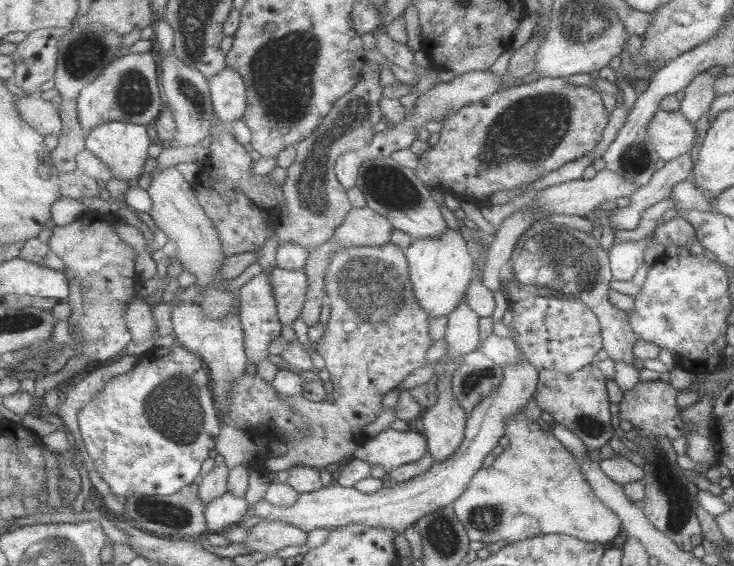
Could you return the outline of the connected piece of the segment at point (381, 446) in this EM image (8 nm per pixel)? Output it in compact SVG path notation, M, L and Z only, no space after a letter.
M389 427L378 436L367 438L367 441L357 450L355 457L383 466L387 472L390 472L396 467L404 467L405 464L422 460L429 451L429 438L425 432L413 432L403 428L396 430Z

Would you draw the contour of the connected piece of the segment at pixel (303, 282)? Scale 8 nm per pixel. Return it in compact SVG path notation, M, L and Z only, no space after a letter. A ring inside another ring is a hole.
M276 267L273 274L281 321L293 327L298 316L302 318L303 310L308 304L310 277L304 269L292 271L281 267Z

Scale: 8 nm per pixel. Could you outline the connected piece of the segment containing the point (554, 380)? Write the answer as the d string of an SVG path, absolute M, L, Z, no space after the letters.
M596 366L586 367L572 374L555 372L553 369L540 371L540 383L535 394L537 405L549 412L554 421L562 423L582 439L590 448L604 446L613 436L612 420L614 406L608 401L607 377Z

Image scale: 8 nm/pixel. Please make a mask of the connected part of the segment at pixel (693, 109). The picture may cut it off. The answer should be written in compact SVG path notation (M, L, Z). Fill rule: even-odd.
M708 69L697 74L690 84L683 89L684 98L680 103L679 111L691 122L696 123L702 115L708 114L712 101L716 98L715 82L717 76L708 72Z

